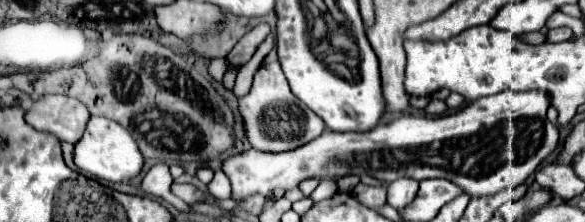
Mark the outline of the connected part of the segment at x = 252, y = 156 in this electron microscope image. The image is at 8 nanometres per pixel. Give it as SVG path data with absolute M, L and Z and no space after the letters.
M505 90L503 94L495 94L491 98L479 98L465 106L457 114L441 116L441 118L427 118L427 116L403 116L393 120L391 124L377 124L369 132L331 132L325 130L319 138L313 142L299 146L289 152L269 154L259 150L247 150L243 154L231 156L223 164L223 172L231 180L233 198L235 200L247 200L253 194L267 196L275 188L291 190L299 186L305 178L341 178L347 174L369 174L381 182L393 182L399 178L413 178L417 182L425 178L445 178L461 186L471 198L475 196L491 196L505 188L513 188L525 182L525 178L545 160L559 142L559 130L555 124L551 124L545 116L549 108L547 94L543 92L523 92L523 94L511 94L511 90Z

